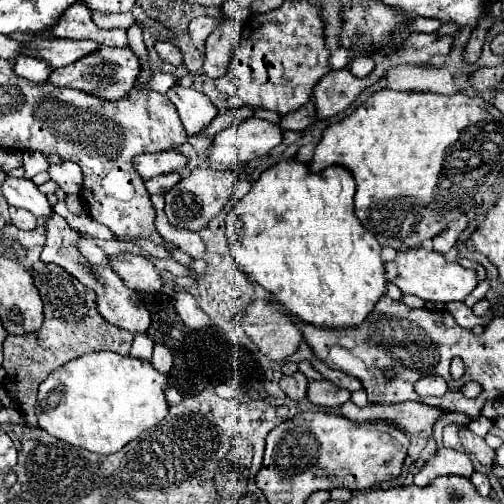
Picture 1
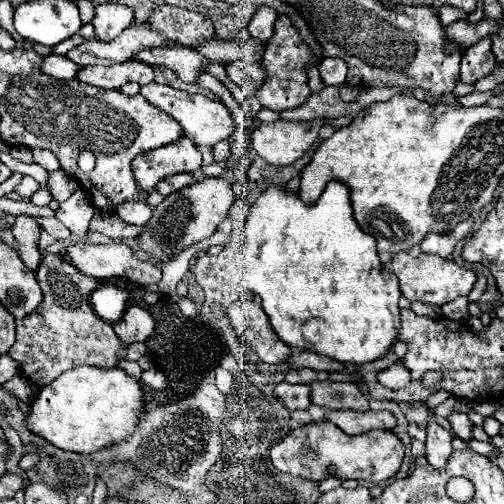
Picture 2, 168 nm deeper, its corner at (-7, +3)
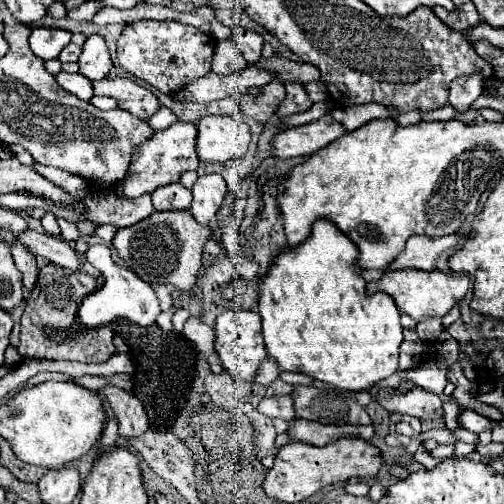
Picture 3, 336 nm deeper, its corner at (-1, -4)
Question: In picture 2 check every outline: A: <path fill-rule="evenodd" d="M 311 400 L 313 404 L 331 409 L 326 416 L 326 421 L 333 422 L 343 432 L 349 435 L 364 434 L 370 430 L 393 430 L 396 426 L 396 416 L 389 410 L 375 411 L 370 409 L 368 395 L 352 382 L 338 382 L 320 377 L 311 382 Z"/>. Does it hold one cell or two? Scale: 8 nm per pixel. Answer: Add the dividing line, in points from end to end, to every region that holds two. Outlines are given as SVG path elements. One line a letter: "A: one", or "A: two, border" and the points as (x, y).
A: two, border (369, 409), (341, 408), (331, 410)

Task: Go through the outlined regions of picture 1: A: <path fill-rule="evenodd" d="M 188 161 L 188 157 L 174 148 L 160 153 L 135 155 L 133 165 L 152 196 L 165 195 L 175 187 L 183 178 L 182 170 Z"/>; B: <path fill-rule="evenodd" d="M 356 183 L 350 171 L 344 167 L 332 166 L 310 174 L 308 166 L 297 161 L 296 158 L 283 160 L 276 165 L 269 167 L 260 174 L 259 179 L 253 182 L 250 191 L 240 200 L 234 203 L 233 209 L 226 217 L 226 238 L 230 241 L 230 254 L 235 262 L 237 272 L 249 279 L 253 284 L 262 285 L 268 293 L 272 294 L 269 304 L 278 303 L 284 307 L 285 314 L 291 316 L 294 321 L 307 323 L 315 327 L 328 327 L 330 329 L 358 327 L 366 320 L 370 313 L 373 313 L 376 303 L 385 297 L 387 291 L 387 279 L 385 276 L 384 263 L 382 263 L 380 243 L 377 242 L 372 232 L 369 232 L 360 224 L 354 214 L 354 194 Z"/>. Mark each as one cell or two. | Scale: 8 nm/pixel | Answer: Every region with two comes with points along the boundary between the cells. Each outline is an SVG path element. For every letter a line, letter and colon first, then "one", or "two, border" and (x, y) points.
A: two, border (181, 173), (178, 171), (166, 172), (152, 176), (145, 182)
B: one

